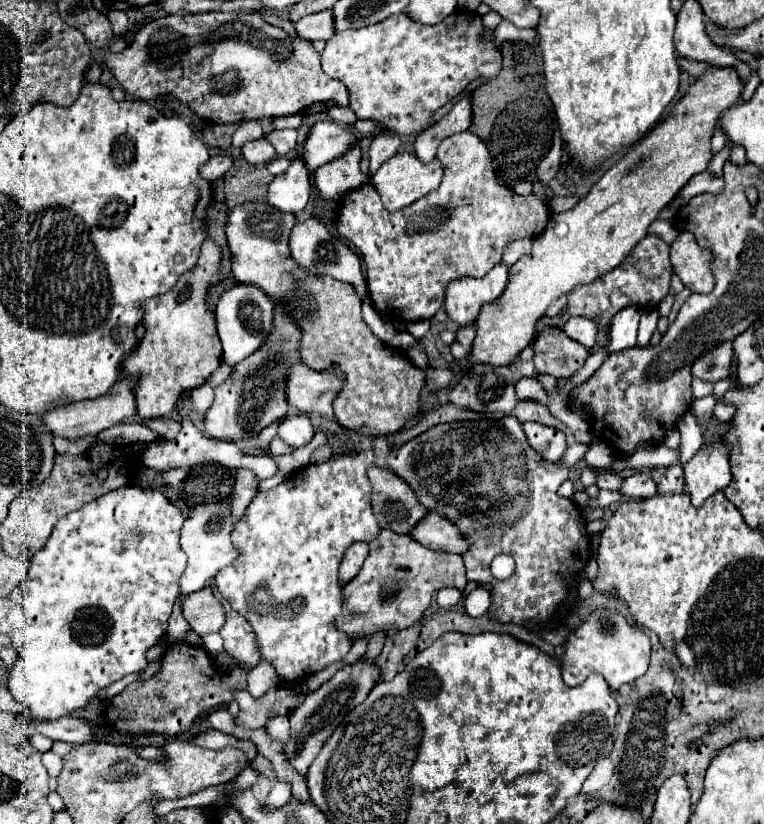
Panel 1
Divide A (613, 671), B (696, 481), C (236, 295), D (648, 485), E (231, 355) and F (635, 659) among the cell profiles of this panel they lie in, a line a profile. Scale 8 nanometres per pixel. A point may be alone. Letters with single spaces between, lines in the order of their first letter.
A F
B
C E
D

